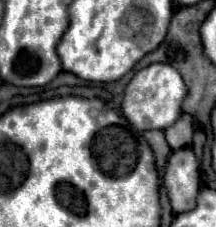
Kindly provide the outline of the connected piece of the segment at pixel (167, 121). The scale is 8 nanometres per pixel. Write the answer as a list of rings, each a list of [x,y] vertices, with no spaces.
[[[151,64],[147,68],[139,70],[127,84],[121,110],[123,110],[125,118],[133,124],[133,128],[139,132],[155,130],[155,128],[165,130],[181,116],[181,102],[183,102],[185,94],[187,94],[187,86],[185,86],[181,74],[173,66]]]

